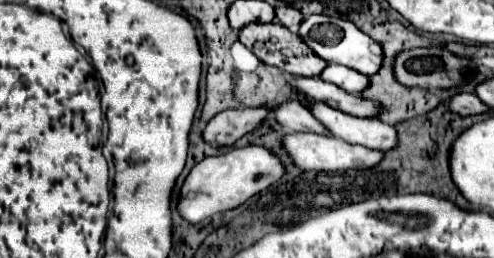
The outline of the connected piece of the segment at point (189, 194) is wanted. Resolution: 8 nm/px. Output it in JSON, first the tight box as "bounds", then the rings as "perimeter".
{"bounds":[178,147,284,223],"perimeter":[[[244,147],[244,149],[232,149],[230,153],[218,155],[218,157],[206,157],[200,163],[196,163],[188,177],[184,179],[180,187],[180,199],[178,199],[178,213],[188,223],[200,223],[208,217],[212,217],[218,211],[234,209],[248,201],[252,195],[268,189],[272,183],[276,183],[282,177],[284,169],[280,165],[280,159],[274,157],[264,147]]]}

